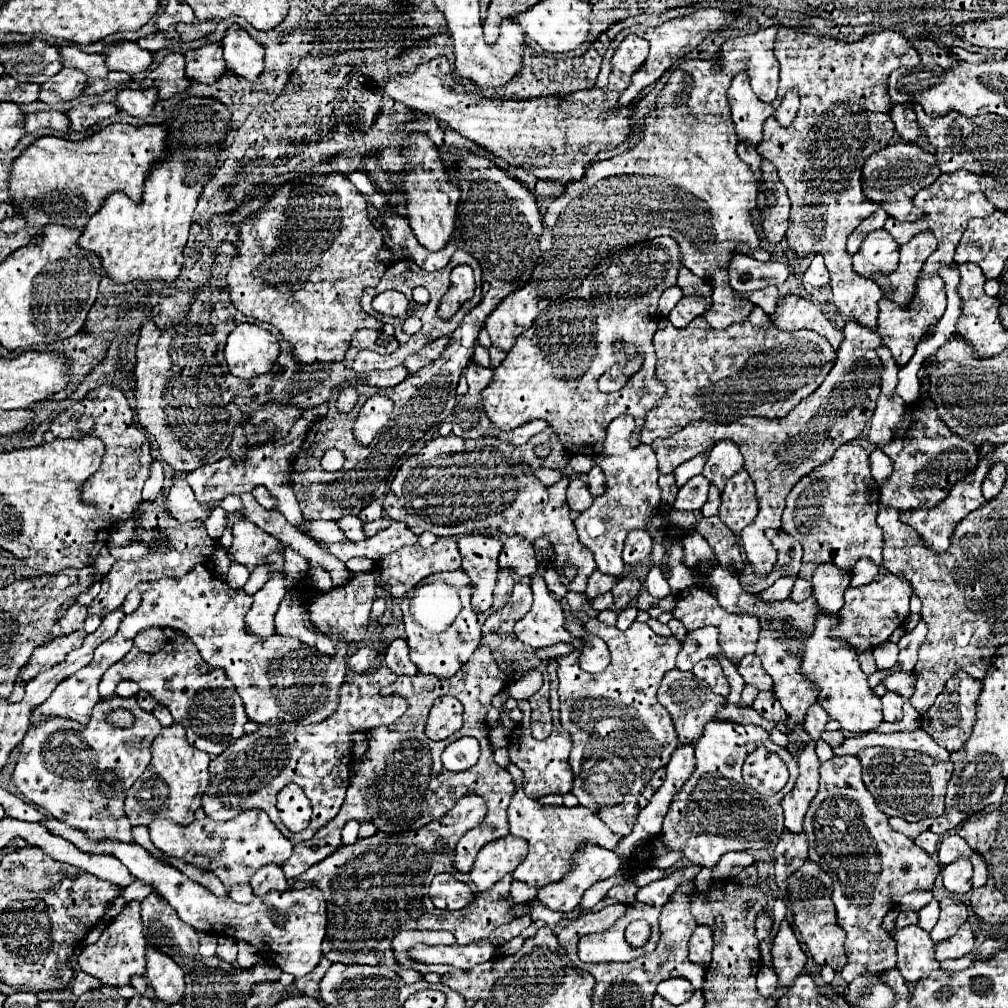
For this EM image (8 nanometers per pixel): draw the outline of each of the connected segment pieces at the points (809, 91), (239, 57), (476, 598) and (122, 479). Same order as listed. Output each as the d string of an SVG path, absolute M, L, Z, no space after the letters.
M779 27L775 57L781 65L781 81L773 105L781 103L787 89L799 87L801 109L787 129L775 117L769 117L763 125L763 141L757 151L775 165L779 181L787 187L791 199L791 217L785 235L789 249L797 257L807 257L809 253L823 255L825 267L831 273L837 311L869 329L877 329L877 303L883 293L875 281L861 279L851 269L851 255L845 243L853 229L877 209L877 203L869 201L861 191L861 167L871 153L885 149L895 135L885 81L897 67L915 67L919 55L895 31L869 33L863 41L843 43Z
M233 25L221 43L229 71L245 79L255 79L263 73L265 49L245 29Z
M463 535L457 539L459 553L463 557L461 569L473 583L471 605L475 613L485 613L493 605L493 587L497 579L497 559L501 553L499 535Z
M103 385L93 389L87 399L71 405L57 419L51 421L51 433L61 439L81 439L85 435L99 437L105 443L105 455L101 469L85 481L81 499L87 505L95 505L101 511L107 511L115 523L129 519L137 505L141 503L141 489L151 471L151 451L147 435L135 425L135 411L131 411L127 397L115 385Z

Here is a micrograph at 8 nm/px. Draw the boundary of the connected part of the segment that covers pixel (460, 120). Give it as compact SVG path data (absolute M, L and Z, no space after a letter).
M627 35L613 55L613 71L609 75L609 83L603 89L593 87L589 91L577 91L573 95L553 95L553 97L539 97L529 101L499 101L499 103L485 101L479 97L479 93L467 93L467 89L461 83L457 83L457 79L453 77L451 65L445 57L437 57L429 63L421 63L411 75L399 75L399 77L387 79L385 93L393 97L395 101L405 103L409 109L415 109L415 111L433 115L439 121L445 121L453 131L461 133L463 137L475 141L481 147L487 147L495 157L501 157L509 165L523 167L531 171L537 179L559 181L563 185L569 185L583 177L585 167L595 159L599 151L613 149L631 135L631 125L633 125L631 117L637 105L633 101L621 107L617 101L619 101L619 95L631 85L631 75L645 65L647 53L649 49L645 39L637 35Z

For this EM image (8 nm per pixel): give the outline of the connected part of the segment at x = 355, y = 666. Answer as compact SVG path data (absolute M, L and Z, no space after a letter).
M361 647L361 649L357 649L357 651L349 657L347 665L349 665L349 669L351 669L351 671L355 671L355 673L367 673L367 671L371 671L371 669L377 669L377 667L379 667L377 655L379 655L379 651L377 651L377 649Z

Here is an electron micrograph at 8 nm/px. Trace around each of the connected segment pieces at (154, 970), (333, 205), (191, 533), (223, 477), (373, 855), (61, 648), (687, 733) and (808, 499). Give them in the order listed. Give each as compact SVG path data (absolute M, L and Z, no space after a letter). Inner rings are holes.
M147 947L147 971L145 977L155 991L155 997L167 1005L181 1003L185 991L185 973L173 963L167 955L161 955L157 949Z
M301 175L293 183L277 187L265 207L241 223L239 255L227 273L229 295L245 317L275 325L293 345L299 363L343 361L353 331L383 327L383 323L367 315L359 303L363 289L375 287L387 269L387 265L377 259L377 251L383 247L383 233L369 219L365 195L361 195L349 179L343 175Z
M141 503L145 507L145 515L141 519L141 543L149 545L149 555L141 561L117 561L113 569L105 575L101 583L101 593L95 597L95 601L89 605L89 613L99 615L101 619L109 615L111 611L119 609L125 595L137 587L141 581L155 581L161 577L183 577L187 575L197 563L205 563L211 559L211 555L217 549L217 541L207 535L207 529L203 521L191 521L191 523L177 523L171 519L157 503Z
M319 405L319 407L313 407L309 411L303 413L303 417L289 429L289 435L285 439L279 439L279 441L269 441L261 447L251 447L249 453L245 455L243 461L231 461L231 457L225 457L213 465L203 465L199 469L195 469L193 473L187 473L187 483L191 483L193 491L195 491L195 497L199 499L199 503L207 505L209 509L217 507L227 495L241 495L241 493L247 493L247 491L253 491L255 487L259 485L265 485L273 495L277 495L277 501L279 501L279 507L285 507L285 515L287 515L287 521L295 527L301 527L303 523L303 517L301 517L301 511L297 507L297 501L291 505L291 489L283 489L283 485L287 483L285 481L285 473L289 473L289 463L293 463L293 455L297 455L297 451L301 449L303 441L305 441L305 435L309 431L309 427L325 417L327 413L327 407L325 405Z
M469 793L463 795L439 821L431 821L421 829L405 831L401 835L375 833L373 837L359 839L353 847L341 845L333 855L329 855L329 859L323 859L305 871L299 879L317 883L317 889L323 891L327 901L329 923L323 939L323 955L331 963L393 967L405 983L415 983L423 979L423 975L399 967L395 957L389 955L389 943L401 929L445 929L455 935L457 943L471 943L487 939L499 925L509 923L513 919L509 915L509 907L515 905L509 899L511 875L489 891L477 893L477 899L461 911L435 909L429 899L429 885L435 875L453 873L455 877L463 877L451 865L453 849L469 829L483 823L485 815L485 801L479 795ZM439 839L443 841L445 853L437 853L435 849Z
M75 631L75 633L69 633L69 635L63 635L63 637L57 637L53 639L51 643L47 645L41 645L33 651L29 663L21 669L21 675L25 681L29 681L31 677L35 677L39 671L45 671L45 669L51 669L53 665L61 663L73 649L79 649L83 645L83 639L87 637L85 631Z
M673 669L665 675L661 687L659 687L659 703L663 707L667 707L671 719L673 719L673 725L675 725L675 731L677 731L677 739L679 739L679 745L687 745L687 743L697 743L703 735L703 729L709 721L731 721L731 723L739 723L739 725L759 725L767 731L773 731L773 729L779 729L781 733L787 733L787 729L783 729L783 723L775 723L775 721L767 721L765 717L761 717L755 709L741 709L737 705L731 705L727 703L725 697L719 697L715 695L701 679L697 679L691 671L679 671L679 669Z
M857 443L841 445L833 459L805 479L801 479L787 497L787 509L781 517L781 529L803 545L801 579L811 581L813 569L821 563L833 563L851 571L857 559L869 557L881 565L881 527L877 527L879 487L871 477L869 451Z

